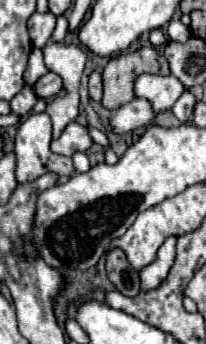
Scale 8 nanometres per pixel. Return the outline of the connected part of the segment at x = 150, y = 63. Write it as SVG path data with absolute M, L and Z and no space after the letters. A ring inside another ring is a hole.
M142 47L128 55L118 55L108 61L102 71L104 77L104 97L102 105L110 111L130 103L134 95L134 79L142 73L170 75L166 57L160 55L154 47Z

